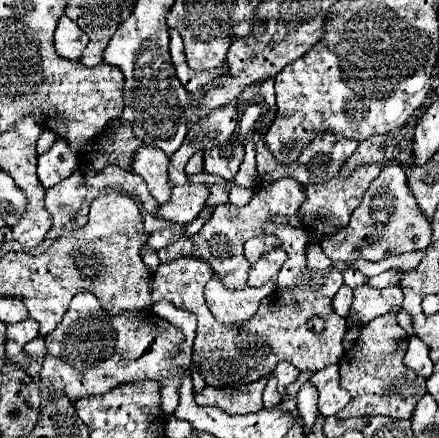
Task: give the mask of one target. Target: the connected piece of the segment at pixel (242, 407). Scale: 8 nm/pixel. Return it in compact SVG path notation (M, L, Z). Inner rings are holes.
M260 378L254 384L242 384L236 388L210 388L206 386L200 394L196 394L196 402L200 406L218 406L226 414L250 414L262 408L262 390L266 386L266 378Z

